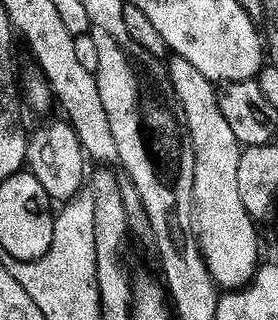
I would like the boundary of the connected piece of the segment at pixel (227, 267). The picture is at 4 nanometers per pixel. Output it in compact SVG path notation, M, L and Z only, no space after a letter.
M175 56L169 64L171 85L179 99L179 111L193 146L194 184L191 221L205 266L223 290L247 287L261 267L256 221L247 212L238 189L238 171L243 146L226 122L216 85L197 66Z

